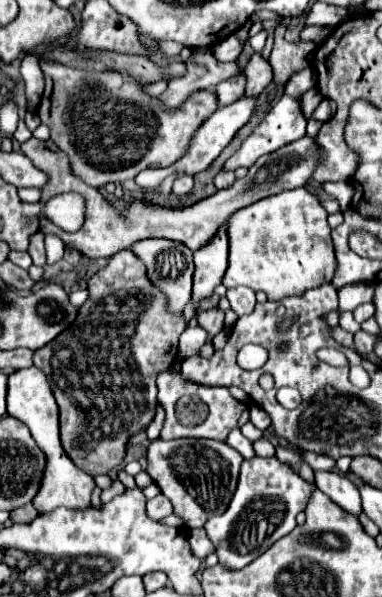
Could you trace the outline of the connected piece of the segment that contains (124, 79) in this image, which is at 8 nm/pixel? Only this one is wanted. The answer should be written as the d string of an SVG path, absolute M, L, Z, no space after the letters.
M42 58L40 70L44 74L44 94L40 100L40 122L50 128L52 142L68 154L70 170L74 176L84 180L86 184L100 188L108 182L124 182L136 178L138 172L146 168L164 168L176 162L180 154L188 148L188 138L194 134L196 126L208 118L218 108L216 94L212 90L196 90L196 94L188 96L184 104L170 110L164 106L162 100L150 96L146 86L140 84L132 74L120 70L94 70L94 72L80 72L72 66L64 66L56 60Z

